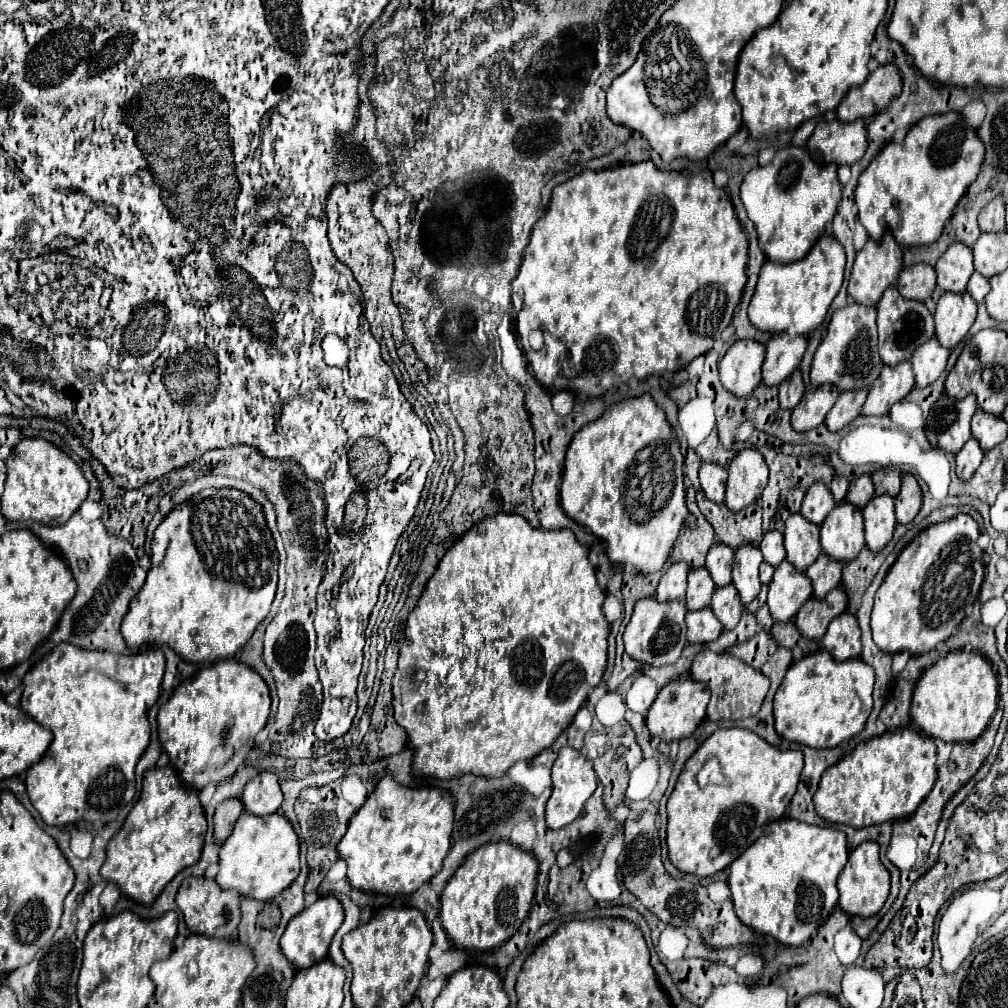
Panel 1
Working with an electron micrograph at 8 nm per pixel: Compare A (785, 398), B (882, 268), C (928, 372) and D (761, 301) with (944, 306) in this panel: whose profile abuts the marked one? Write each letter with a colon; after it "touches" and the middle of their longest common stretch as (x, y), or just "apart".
A: apart
B: apart
C: touches (941, 343)
D: apart

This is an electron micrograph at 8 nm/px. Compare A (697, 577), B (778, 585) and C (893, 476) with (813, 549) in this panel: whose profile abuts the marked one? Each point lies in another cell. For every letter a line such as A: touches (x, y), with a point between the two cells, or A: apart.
A: apart
B: touches (794, 566)
C: apart

